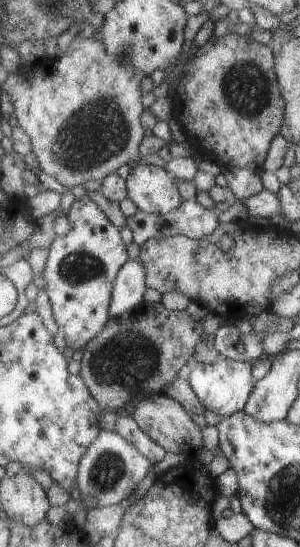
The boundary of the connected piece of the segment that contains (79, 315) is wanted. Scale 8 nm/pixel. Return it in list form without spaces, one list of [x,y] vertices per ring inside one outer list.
[[[89,194],[72,202],[67,214],[69,232],[65,236],[58,236],[48,252],[44,268],[45,291],[52,304],[54,320],[66,336],[66,346],[73,351],[85,348],[86,344],[95,338],[111,318],[109,308],[113,301],[114,282],[119,271],[127,264],[127,244],[121,238],[121,232],[110,220],[97,202],[93,202]]]

